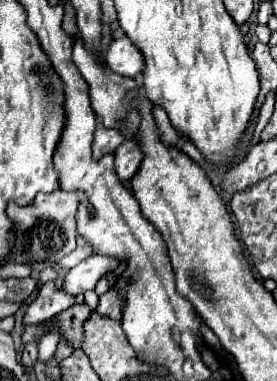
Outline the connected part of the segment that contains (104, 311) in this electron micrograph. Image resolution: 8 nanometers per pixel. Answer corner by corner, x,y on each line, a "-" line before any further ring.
111,288
109,292
105,292
99,298
99,306
97,306
97,314
101,314
103,318
111,318
111,320
121,320
121,302
117,298
117,292

